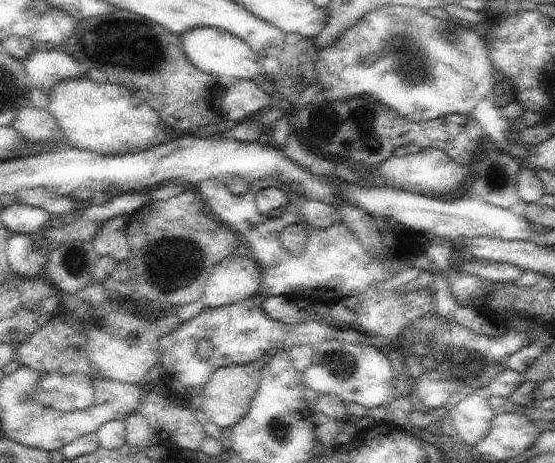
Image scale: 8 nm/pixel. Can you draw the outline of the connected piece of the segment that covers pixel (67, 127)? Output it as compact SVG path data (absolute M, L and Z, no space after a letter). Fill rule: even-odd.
M82 76L61 80L50 90L49 95L48 109L73 148L87 149L102 155L117 155L126 151L139 152L173 138L173 130L166 126L159 113L153 110L147 101L133 95L126 86L99 82L91 76Z

